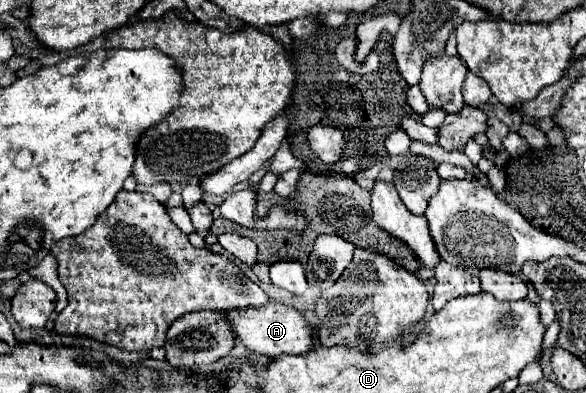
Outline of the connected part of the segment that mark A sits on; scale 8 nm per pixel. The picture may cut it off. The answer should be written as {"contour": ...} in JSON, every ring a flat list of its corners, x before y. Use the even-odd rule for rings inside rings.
{"contour":[[266,304,260,308,238,308,228,312,228,320,232,322,232,328,238,336,238,340,268,358,274,358,278,354,304,354,314,348,314,334,318,330,304,318,304,314,298,308,286,306,286,304]]}

